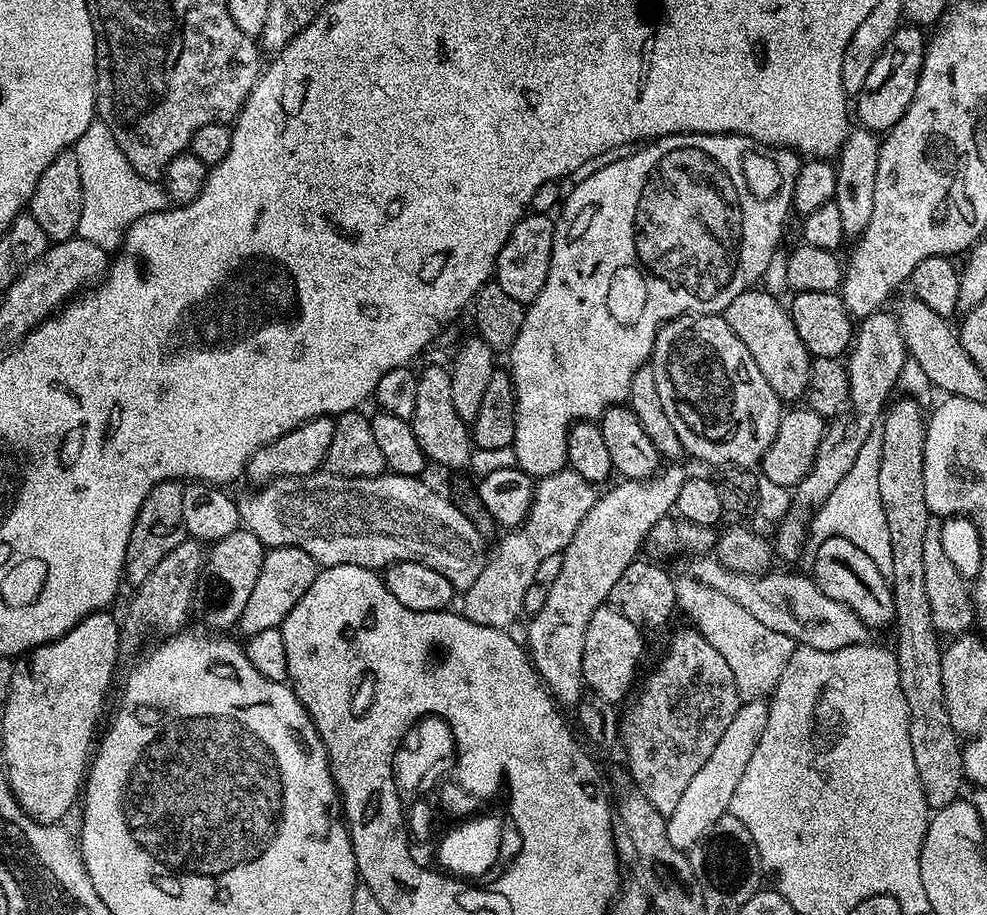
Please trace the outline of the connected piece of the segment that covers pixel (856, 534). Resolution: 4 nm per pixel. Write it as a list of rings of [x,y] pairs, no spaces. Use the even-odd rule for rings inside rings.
[[[881,427],[872,432],[858,450],[858,458],[850,468],[850,474],[831,491],[829,498],[813,513],[809,521],[809,545],[816,547],[830,537],[844,537],[854,542],[860,550],[870,555],[884,576],[891,577],[891,543],[886,524],[885,508],[882,506],[878,476],[884,454],[884,434]]]

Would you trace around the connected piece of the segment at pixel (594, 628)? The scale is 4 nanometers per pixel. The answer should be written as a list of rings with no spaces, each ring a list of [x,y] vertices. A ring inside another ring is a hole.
[[[611,606],[594,610],[590,626],[586,626],[586,646],[582,646],[582,674],[587,691],[598,694],[609,702],[617,702],[628,691],[633,691],[636,667],[644,652],[645,633],[630,618],[618,614]],[[632,688],[632,689],[631,689]]]

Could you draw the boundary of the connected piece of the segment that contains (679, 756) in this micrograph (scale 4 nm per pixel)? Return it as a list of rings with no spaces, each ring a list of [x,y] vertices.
[[[688,626],[688,628],[682,629],[681,632],[676,632],[673,634],[672,641],[670,641],[668,644],[668,653],[666,653],[665,656],[661,658],[660,665],[658,665],[657,668],[654,669],[653,672],[650,673],[649,676],[645,678],[644,689],[642,689],[640,693],[638,692],[639,691],[635,693],[635,696],[637,695],[636,701],[634,701],[633,704],[630,705],[629,708],[625,710],[625,712],[622,712],[622,715],[619,717],[618,736],[619,736],[619,739],[622,741],[622,748],[624,744],[625,754],[628,755],[628,761],[626,761],[626,767],[632,779],[635,780],[636,783],[640,785],[642,794],[646,794],[646,798],[650,798],[650,802],[654,802],[654,810],[658,810],[664,815],[664,817],[667,818],[672,815],[674,806],[678,806],[679,800],[682,799],[682,793],[686,790],[686,786],[690,786],[690,781],[694,778],[694,774],[698,774],[698,770],[702,770],[702,766],[706,766],[706,761],[710,759],[710,754],[714,754],[714,746],[718,746],[718,741],[722,739],[722,733],[726,731],[726,726],[730,726],[730,722],[733,720],[734,714],[738,714],[738,710],[740,709],[740,705],[742,701],[739,696],[738,686],[735,685],[734,670],[730,670],[730,665],[726,663],[726,658],[722,658],[721,654],[718,654],[718,650],[716,650],[714,646],[712,646],[710,642],[706,640],[706,638],[702,635],[702,633],[698,632],[696,628],[692,626]]]

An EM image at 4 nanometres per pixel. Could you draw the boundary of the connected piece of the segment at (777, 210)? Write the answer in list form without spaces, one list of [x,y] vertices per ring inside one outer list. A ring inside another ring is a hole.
[[[699,132],[662,136],[641,147],[632,157],[614,162],[593,177],[586,178],[571,189],[573,192],[569,196],[567,193],[563,197],[559,209],[560,220],[558,216],[555,221],[556,233],[546,286],[542,286],[538,298],[527,305],[522,330],[518,330],[518,338],[514,338],[512,347],[506,353],[506,368],[512,377],[516,395],[516,425],[511,446],[516,453],[515,467],[521,468],[533,478],[559,472],[568,459],[568,429],[577,421],[599,421],[608,408],[623,405],[627,401],[630,382],[637,370],[649,363],[652,348],[656,345],[656,335],[660,333],[663,324],[675,320],[677,316],[723,313],[730,302],[738,298],[738,294],[749,291],[755,285],[752,283],[763,277],[764,271],[770,266],[771,256],[781,247],[780,235],[784,232],[784,219],[792,208],[790,177],[796,177],[802,163],[801,157],[792,150],[777,151],[777,156],[771,156],[768,152],[771,151],[767,147],[757,144],[749,136]]]

